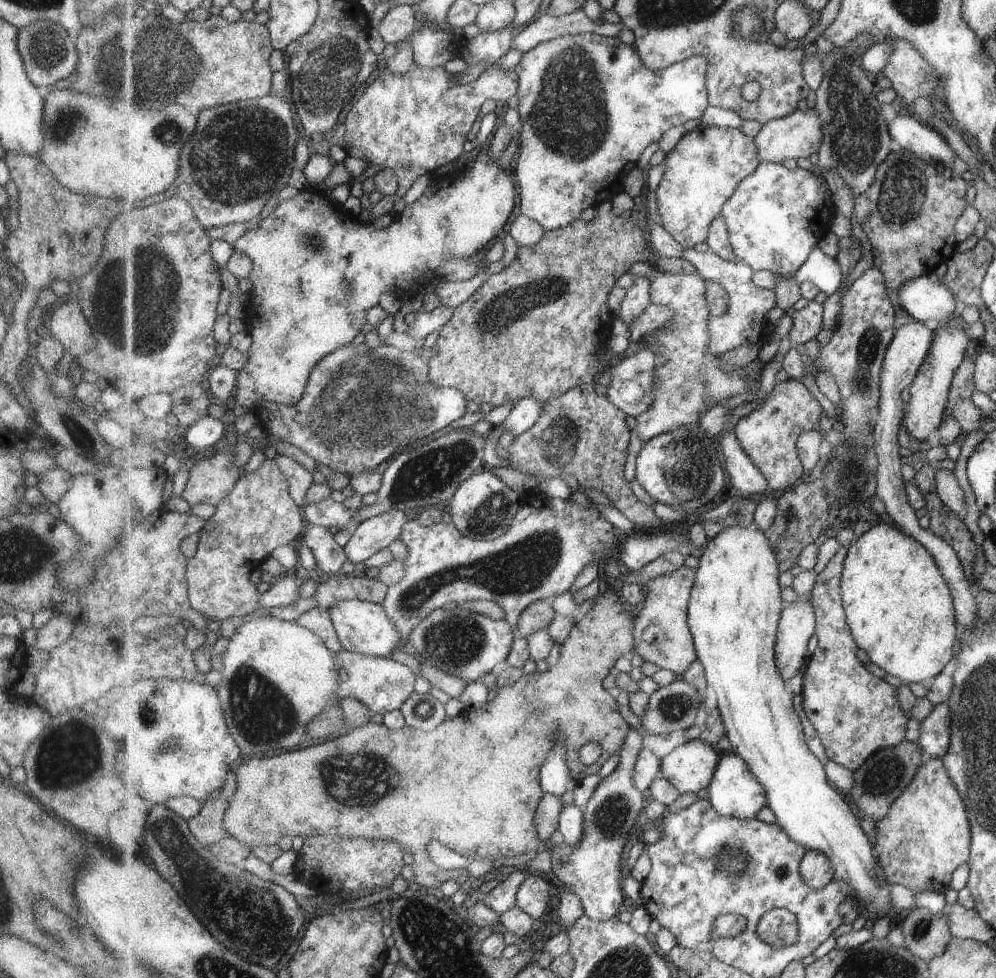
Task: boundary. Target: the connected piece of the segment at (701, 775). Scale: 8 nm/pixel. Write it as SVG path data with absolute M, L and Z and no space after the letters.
M689 741L661 759L663 777L674 784L682 794L697 793L711 786L722 756L723 752L715 745Z

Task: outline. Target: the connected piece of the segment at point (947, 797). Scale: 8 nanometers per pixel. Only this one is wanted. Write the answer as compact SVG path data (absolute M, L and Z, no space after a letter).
M926 757L924 765L917 770L917 776L909 788L892 804L889 814L876 822L876 855L880 859L887 879L892 884L902 884L916 894L921 892L940 892L950 886L957 868L969 863L972 856L972 824L968 807L965 806L952 775L945 768L944 759Z

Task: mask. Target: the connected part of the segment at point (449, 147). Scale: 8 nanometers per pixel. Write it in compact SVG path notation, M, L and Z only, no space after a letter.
M494 64L479 80L467 84L457 82L455 74L442 69L413 67L405 75L385 70L376 77L351 105L344 121L337 122L333 135L343 141L349 156L366 160L369 165L395 170L399 197L409 192L417 178L463 154L463 144L467 142L485 100L507 100L518 96L519 92L519 76L515 68L507 70Z

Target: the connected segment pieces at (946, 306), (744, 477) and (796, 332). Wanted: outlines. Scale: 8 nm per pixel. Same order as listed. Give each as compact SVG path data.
M935 271L907 282L899 290L901 306L919 322L956 320L955 312L959 301L955 295Z
M729 430L718 440L720 450L725 457L727 474L731 485L739 490L742 496L755 498L757 494L765 494L769 483L759 467L741 446L735 430Z
M809 301L803 308L796 309L791 318L790 339L795 349L801 349L823 330L823 306L819 302Z

